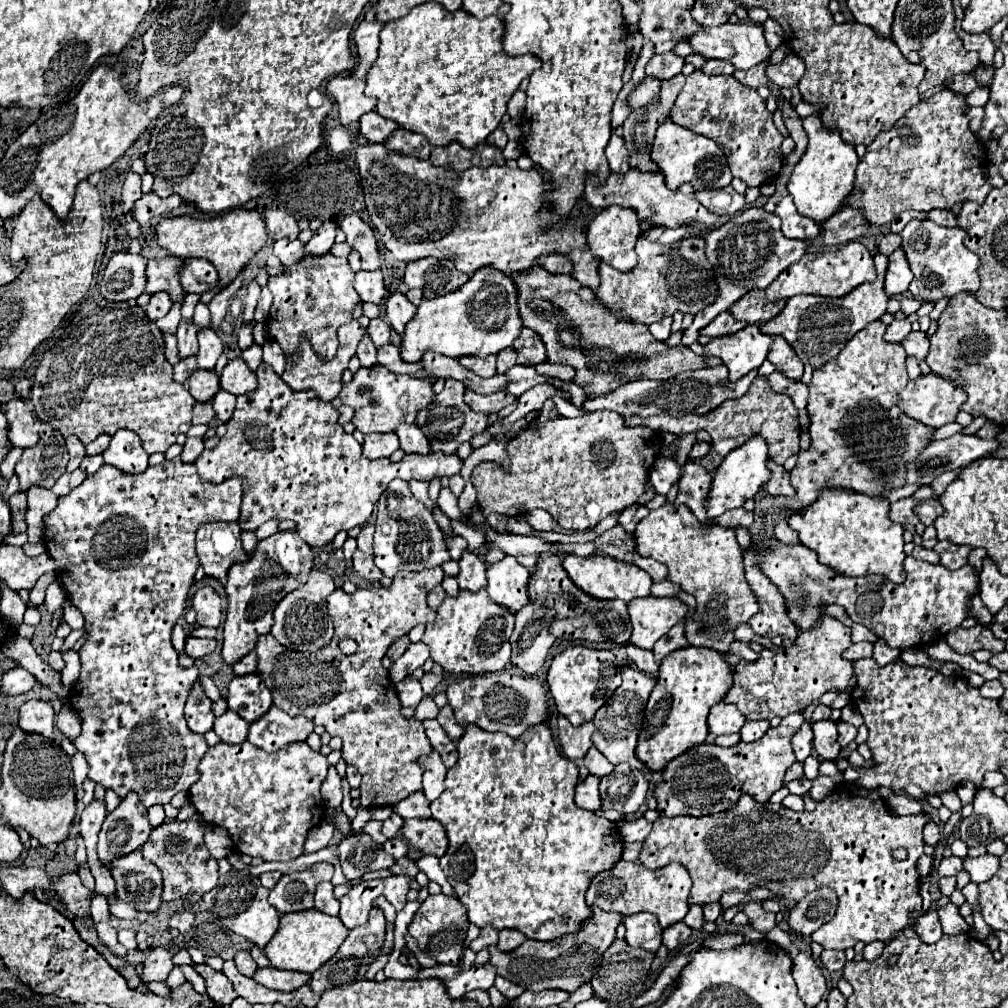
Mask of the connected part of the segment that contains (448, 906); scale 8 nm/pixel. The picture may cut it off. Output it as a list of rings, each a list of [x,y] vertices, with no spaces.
[[[437,894],[437,896],[429,896],[419,910],[415,912],[411,924],[409,924],[409,934],[413,938],[417,938],[419,948],[435,958],[441,964],[457,964],[463,948],[465,948],[465,936],[467,936],[467,928],[469,928],[469,920],[467,920],[467,908],[455,898],[455,896],[447,896],[447,894]]]

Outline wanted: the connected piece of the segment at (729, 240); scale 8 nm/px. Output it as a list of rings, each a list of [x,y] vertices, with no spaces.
[[[749,208],[741,214],[733,216],[725,226],[711,230],[705,238],[707,242],[707,258],[715,270],[717,284],[719,284],[719,300],[705,308],[703,312],[695,314],[691,326],[683,332],[683,346],[691,346],[699,332],[721,312],[731,308],[739,298],[743,298],[753,288],[767,288],[785,268],[799,262],[801,256],[807,252],[807,244],[803,240],[785,238],[781,232],[781,220],[777,214],[767,214],[761,208]]]

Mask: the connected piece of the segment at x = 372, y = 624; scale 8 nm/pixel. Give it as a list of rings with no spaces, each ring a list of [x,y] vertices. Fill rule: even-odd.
[[[433,568],[433,570],[423,570],[423,572],[399,572],[399,576],[393,578],[393,584],[391,584],[389,588],[381,588],[381,586],[379,586],[379,588],[357,588],[353,594],[347,594],[347,592],[343,592],[341,588],[337,588],[337,590],[327,598],[329,616],[333,618],[333,624],[335,624],[335,636],[333,636],[331,642],[325,644],[321,650],[309,654],[309,658],[307,658],[305,654],[291,652],[289,648],[283,648],[271,634],[261,636],[261,638],[259,638],[259,644],[257,644],[257,648],[255,648],[255,652],[257,652],[257,656],[259,656],[257,674],[259,674],[259,678],[265,682],[265,686],[271,690],[271,694],[273,694],[273,704],[275,704],[277,708],[281,708],[283,712],[291,714],[291,716],[305,716],[305,718],[311,720],[313,724],[321,724],[331,736],[339,736],[339,738],[343,740],[343,758],[345,758],[345,762],[347,762],[347,764],[353,764],[353,766],[359,770],[359,774],[363,776],[361,786],[359,786],[359,790],[361,790],[361,798],[359,798],[359,800],[361,800],[361,808],[395,806],[399,800],[403,800],[403,798],[407,798],[407,796],[411,796],[411,794],[415,794],[415,792],[421,790],[423,768],[417,764],[417,760],[419,760],[421,756],[427,756],[427,754],[431,752],[431,744],[429,744],[429,740],[427,740],[427,736],[425,736],[423,724],[421,724],[417,718],[405,718],[405,716],[401,714],[401,702],[399,702],[399,698],[397,698],[397,690],[395,690],[395,686],[389,686],[389,684],[391,684],[389,672],[387,672],[387,668],[383,668],[381,660],[383,660],[385,652],[389,650],[389,646],[391,646],[397,638],[409,634],[409,630],[411,630],[413,626],[417,626],[417,624],[421,624],[421,622],[433,622],[433,620],[435,620],[437,612],[427,606],[427,594],[429,594],[435,586],[439,586],[439,584],[443,582],[443,578],[445,578],[443,570],[441,570],[441,568]],[[345,636],[349,636],[349,638],[353,638],[353,640],[357,642],[357,652],[355,652],[355,654],[345,656],[345,654],[339,652],[339,646],[337,646],[337,644],[339,644],[339,640],[345,638]]]

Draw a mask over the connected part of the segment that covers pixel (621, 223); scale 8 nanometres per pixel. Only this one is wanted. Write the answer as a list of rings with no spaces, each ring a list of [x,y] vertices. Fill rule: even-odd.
[[[607,208],[601,214],[597,214],[593,218],[593,222],[587,228],[587,246],[591,248],[593,256],[599,262],[605,262],[609,266],[613,266],[619,272],[631,272],[637,266],[637,254],[635,254],[635,242],[641,236],[641,228],[639,228],[639,218],[635,216],[635,212],[631,212],[631,208]]]

